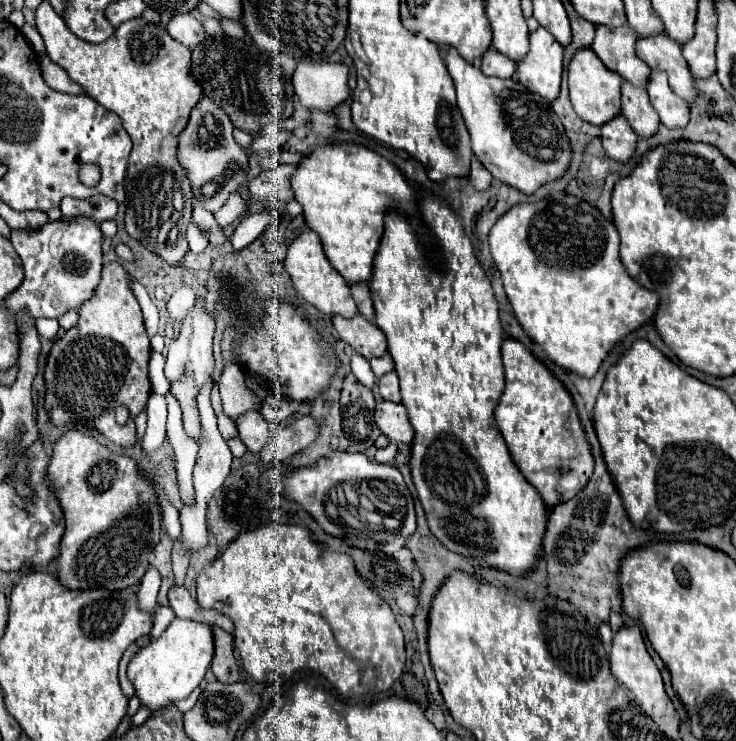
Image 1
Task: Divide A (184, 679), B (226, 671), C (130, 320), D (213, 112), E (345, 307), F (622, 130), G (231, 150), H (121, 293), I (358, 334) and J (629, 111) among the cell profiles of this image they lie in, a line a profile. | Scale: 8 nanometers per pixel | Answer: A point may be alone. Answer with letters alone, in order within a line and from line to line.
A
B
C H
D G
E
F
I
J

